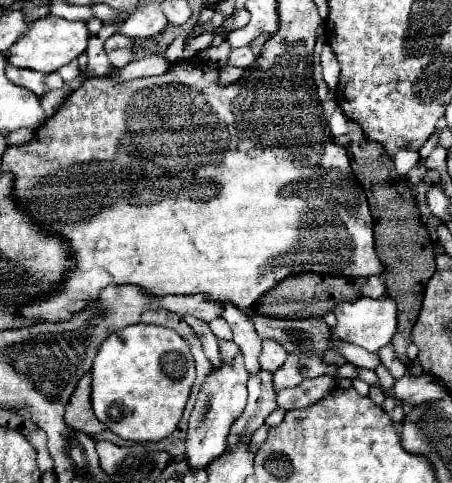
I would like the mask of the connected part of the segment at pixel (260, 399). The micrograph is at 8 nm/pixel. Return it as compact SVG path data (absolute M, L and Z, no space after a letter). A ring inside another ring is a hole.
M262 371L248 379L248 405L242 415L232 423L226 451L232 451L238 443L248 443L252 433L264 423L266 415L278 409L276 393L272 391L272 373Z

